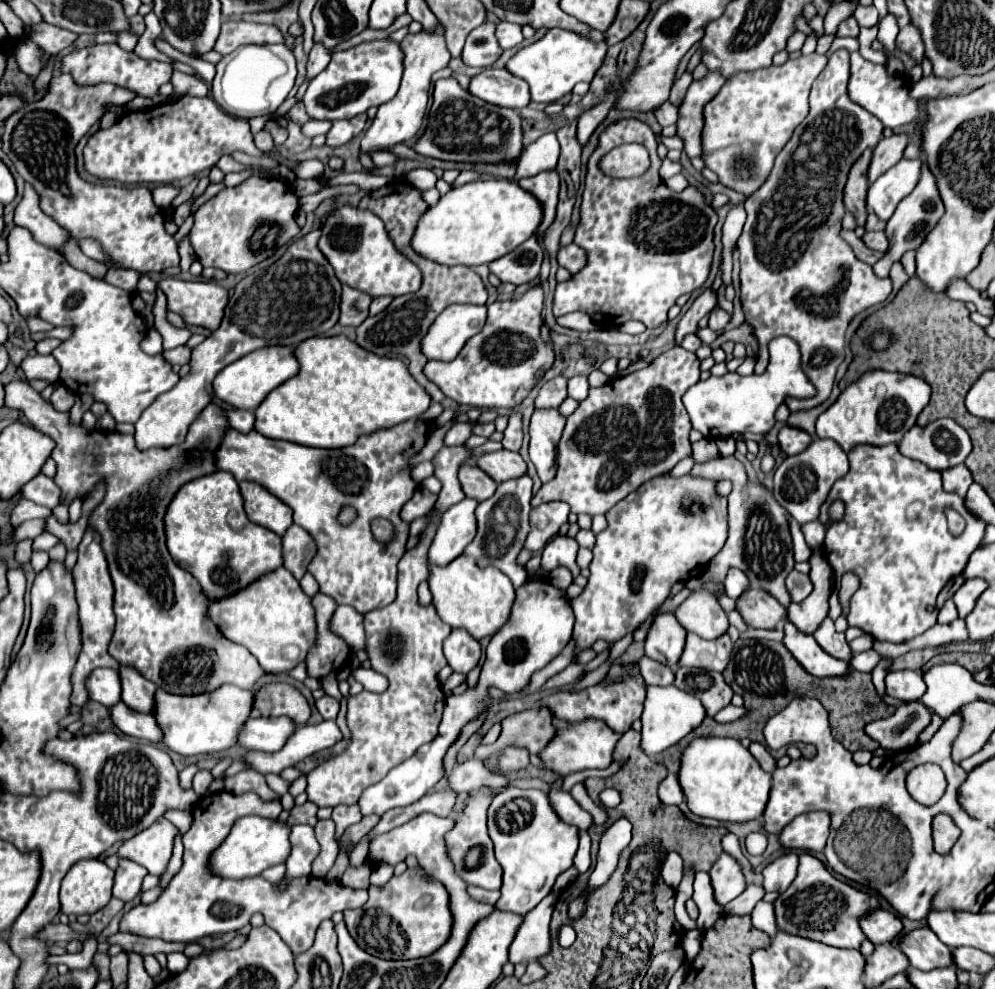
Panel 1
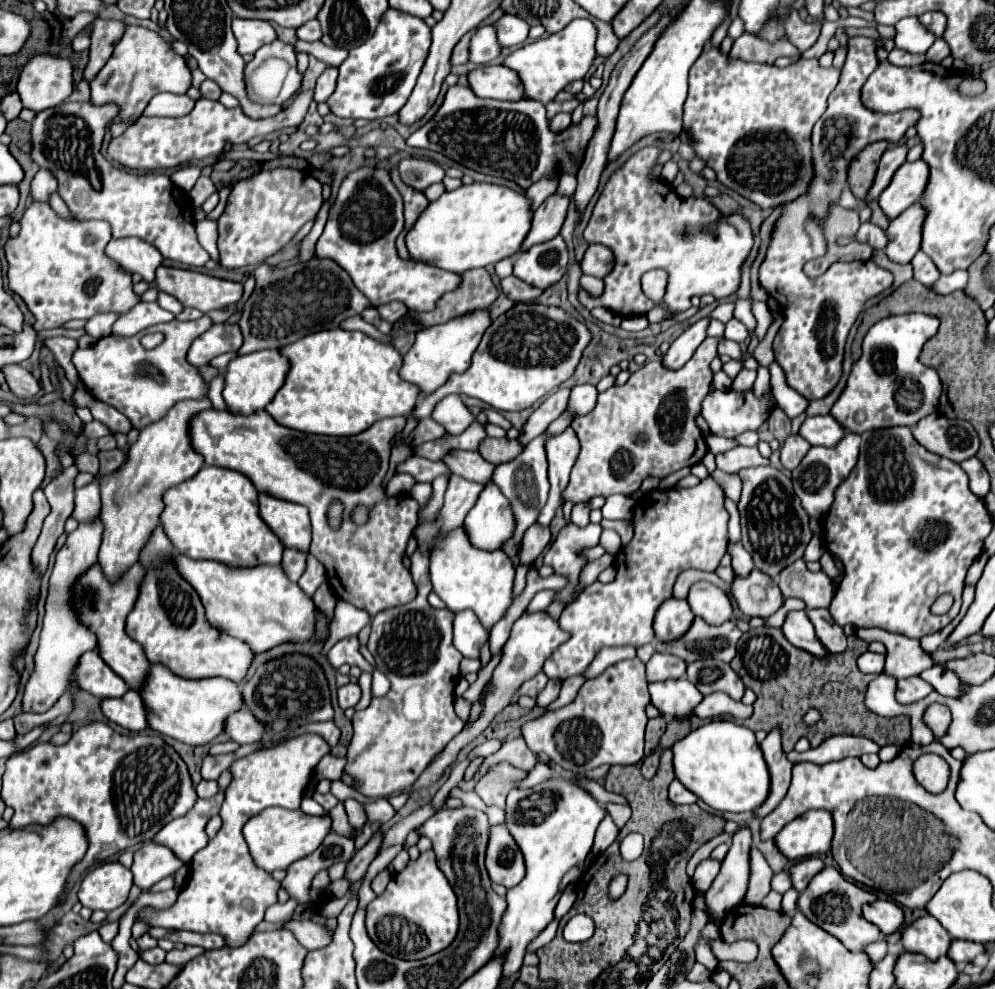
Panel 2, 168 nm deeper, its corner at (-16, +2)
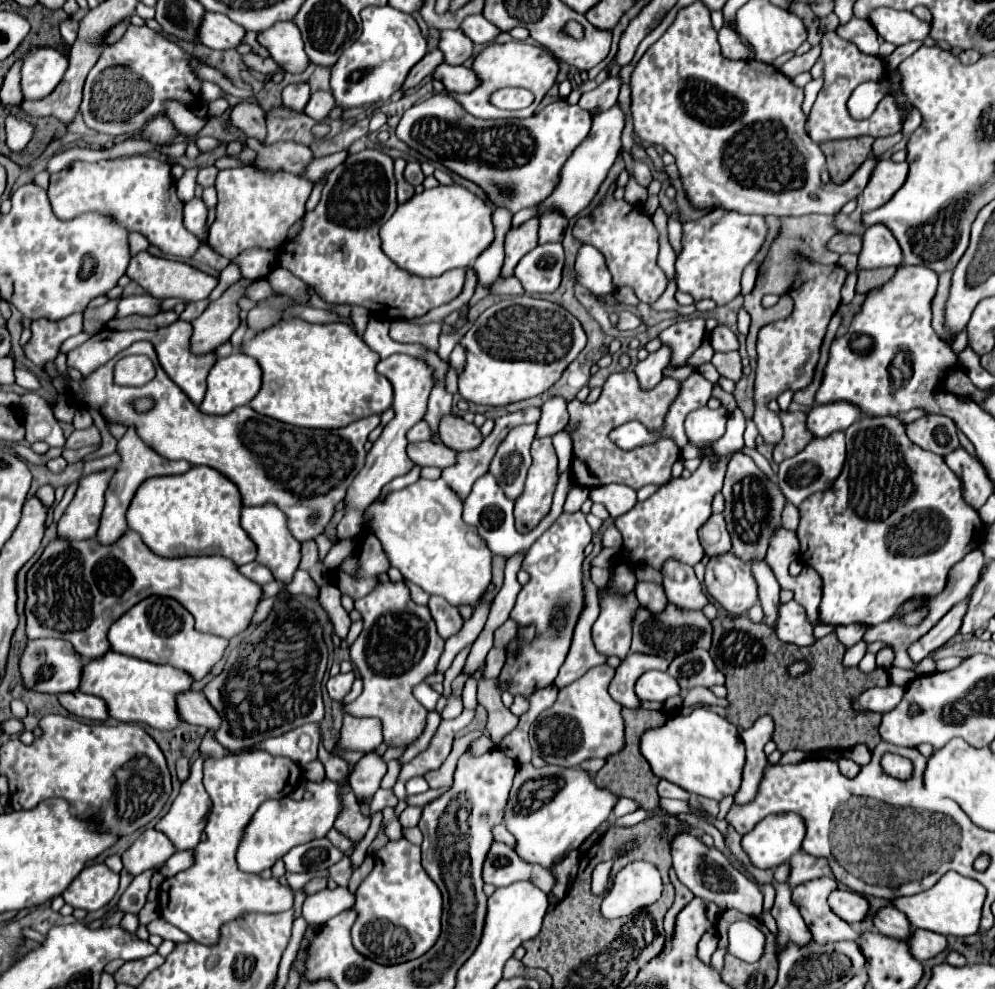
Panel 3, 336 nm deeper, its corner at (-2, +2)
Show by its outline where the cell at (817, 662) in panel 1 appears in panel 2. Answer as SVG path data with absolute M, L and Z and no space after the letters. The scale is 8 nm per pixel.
M790 611L782 625L784 637L800 649L806 649L808 653L816 657L826 657L828 651L822 647L822 643L814 635L814 625L808 621L806 611Z

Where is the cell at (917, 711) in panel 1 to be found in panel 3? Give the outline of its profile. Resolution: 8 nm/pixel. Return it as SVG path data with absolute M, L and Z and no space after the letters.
M856 745L856 747L852 747L852 749L846 751L846 757L850 757L852 761L856 761L858 765L866 765L870 761L872 753L870 753L870 749L866 745Z

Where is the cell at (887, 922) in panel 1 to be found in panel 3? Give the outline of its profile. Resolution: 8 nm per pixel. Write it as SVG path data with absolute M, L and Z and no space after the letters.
M836 889L830 893L830 907L846 923L862 923L870 915L870 903L866 897L848 889Z

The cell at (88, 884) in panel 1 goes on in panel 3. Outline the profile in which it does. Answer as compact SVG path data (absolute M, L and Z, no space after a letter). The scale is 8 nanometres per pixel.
M104 863L90 865L62 893L64 901L74 909L98 911L118 891L118 873L108 869Z

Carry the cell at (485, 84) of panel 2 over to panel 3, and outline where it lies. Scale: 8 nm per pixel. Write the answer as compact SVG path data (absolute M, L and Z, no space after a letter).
M444 63L434 71L434 79L440 79L450 93L470 93L480 85L480 77L474 73L474 69L464 65L454 67Z

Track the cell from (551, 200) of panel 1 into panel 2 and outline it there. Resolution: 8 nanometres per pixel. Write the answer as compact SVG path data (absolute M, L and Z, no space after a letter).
M558 195L548 197L548 201L534 211L532 229L528 231L528 237L524 239L524 245L520 247L520 251L530 249L536 243L554 239L562 229L568 205L570 205L568 197L558 197Z

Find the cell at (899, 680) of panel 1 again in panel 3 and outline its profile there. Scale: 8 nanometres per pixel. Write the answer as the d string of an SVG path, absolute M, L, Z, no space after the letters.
M886 685L886 687L872 687L864 691L856 701L854 709L858 711L876 711L876 713L886 713L894 709L906 693L906 687L900 685Z

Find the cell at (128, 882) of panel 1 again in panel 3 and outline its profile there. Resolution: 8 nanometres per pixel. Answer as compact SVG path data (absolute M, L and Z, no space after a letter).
M146 829L122 855L124 871L130 875L140 875L148 869L160 867L166 863L166 859L174 853L176 849L170 845L170 841L158 833L156 829Z

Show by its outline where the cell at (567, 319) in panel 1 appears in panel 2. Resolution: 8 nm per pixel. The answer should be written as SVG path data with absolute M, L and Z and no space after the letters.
M596 307L596 309L592 309L592 315L594 315L598 321L602 321L602 323L610 323L610 325L620 325L620 321L622 321L620 315L616 315L616 313L612 313L610 309L604 309L604 307Z

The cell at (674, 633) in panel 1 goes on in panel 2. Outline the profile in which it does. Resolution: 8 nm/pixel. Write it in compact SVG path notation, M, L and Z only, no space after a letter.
M670 597L660 605L654 617L654 631L658 641L674 641L676 637L682 637L688 627L692 625L694 613L690 611L688 601Z

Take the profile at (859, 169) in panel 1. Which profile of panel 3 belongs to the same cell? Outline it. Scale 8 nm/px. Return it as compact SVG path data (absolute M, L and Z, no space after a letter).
M856 137L842 141L822 143L820 149L826 155L826 167L832 183L842 183L852 177L852 173L864 163L864 159L872 153L872 137Z

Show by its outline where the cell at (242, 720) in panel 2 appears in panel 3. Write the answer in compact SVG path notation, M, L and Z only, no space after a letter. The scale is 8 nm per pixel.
M190 691L190 693L178 695L178 709L182 713L182 719L190 725L202 725L208 731L220 729L222 719L220 719L218 711L210 705L206 695L200 691Z

